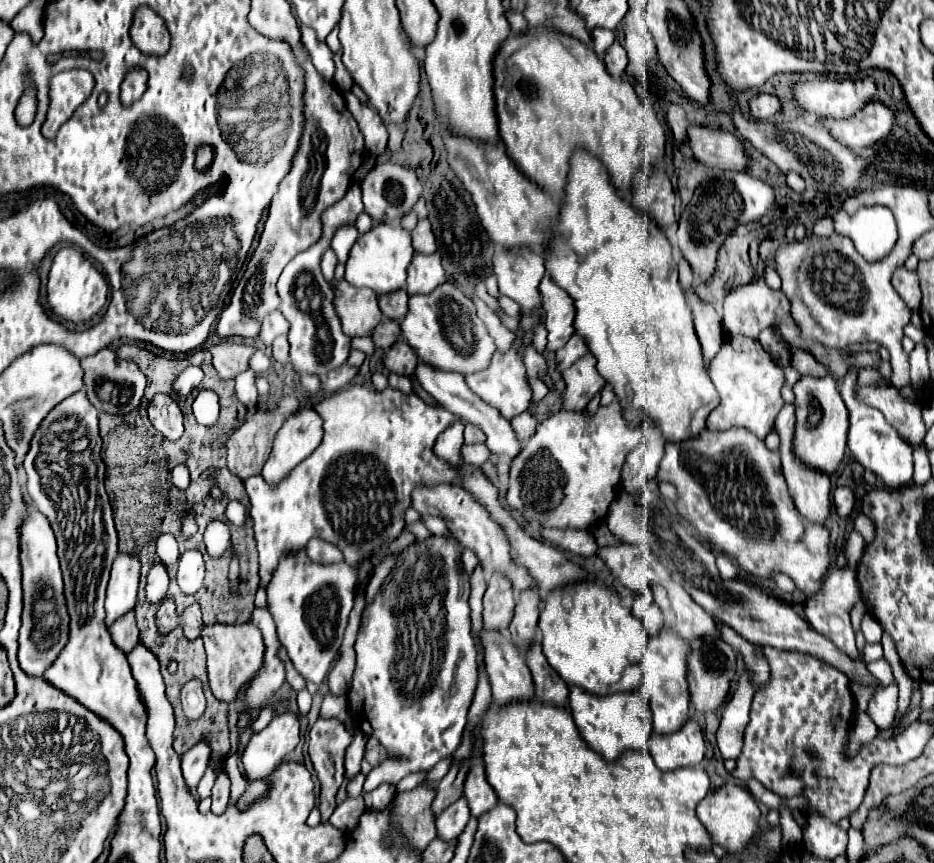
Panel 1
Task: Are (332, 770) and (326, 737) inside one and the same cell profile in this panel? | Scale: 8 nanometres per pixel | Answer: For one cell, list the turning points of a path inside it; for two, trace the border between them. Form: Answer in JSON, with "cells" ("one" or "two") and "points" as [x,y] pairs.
{"cells":"one","points":[[321,754]]}

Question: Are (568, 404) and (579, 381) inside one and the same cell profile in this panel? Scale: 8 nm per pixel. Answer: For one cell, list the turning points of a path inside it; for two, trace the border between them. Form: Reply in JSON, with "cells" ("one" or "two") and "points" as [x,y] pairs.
{"cells":"one","points":[[570,393]]}

